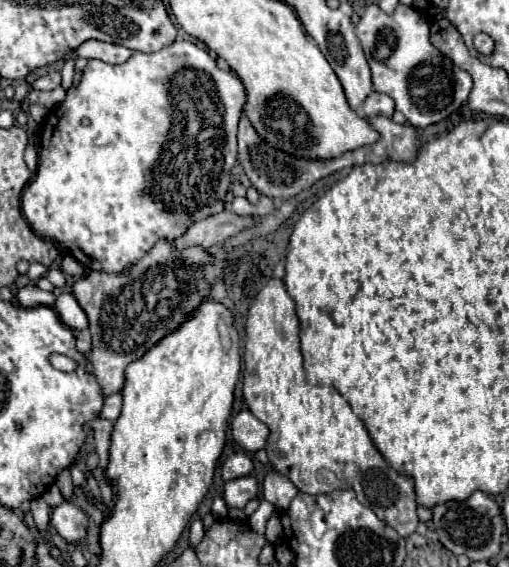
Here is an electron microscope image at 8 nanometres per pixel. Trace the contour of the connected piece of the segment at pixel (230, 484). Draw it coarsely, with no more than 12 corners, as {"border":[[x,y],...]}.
{"border":[[253,475],[225,483],[223,499],[243,509],[259,491]]}

